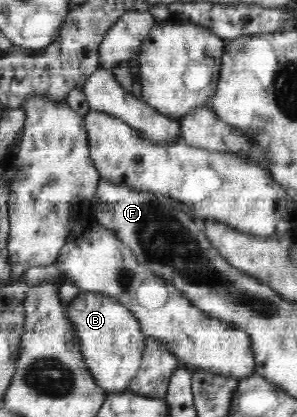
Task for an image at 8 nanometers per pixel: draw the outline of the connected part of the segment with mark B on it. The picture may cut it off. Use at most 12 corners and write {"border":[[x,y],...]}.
{"border":[[80,291],[66,306],[102,390],[128,390],[146,337],[124,304]]}

